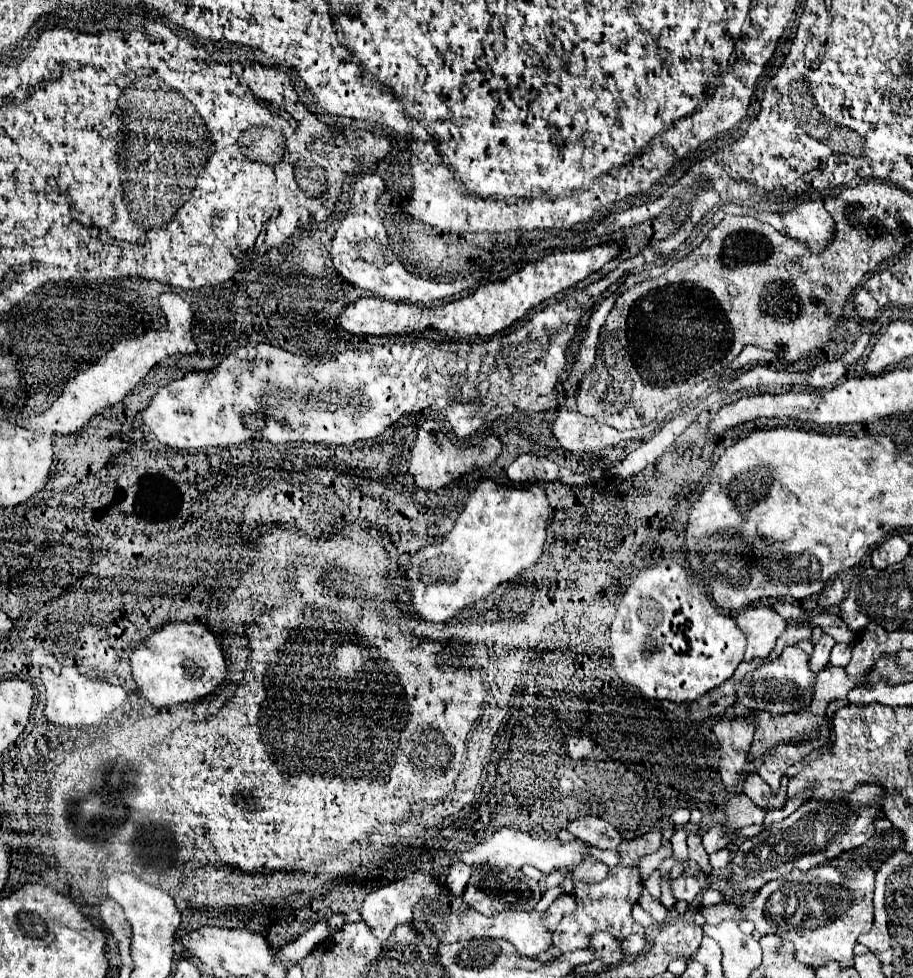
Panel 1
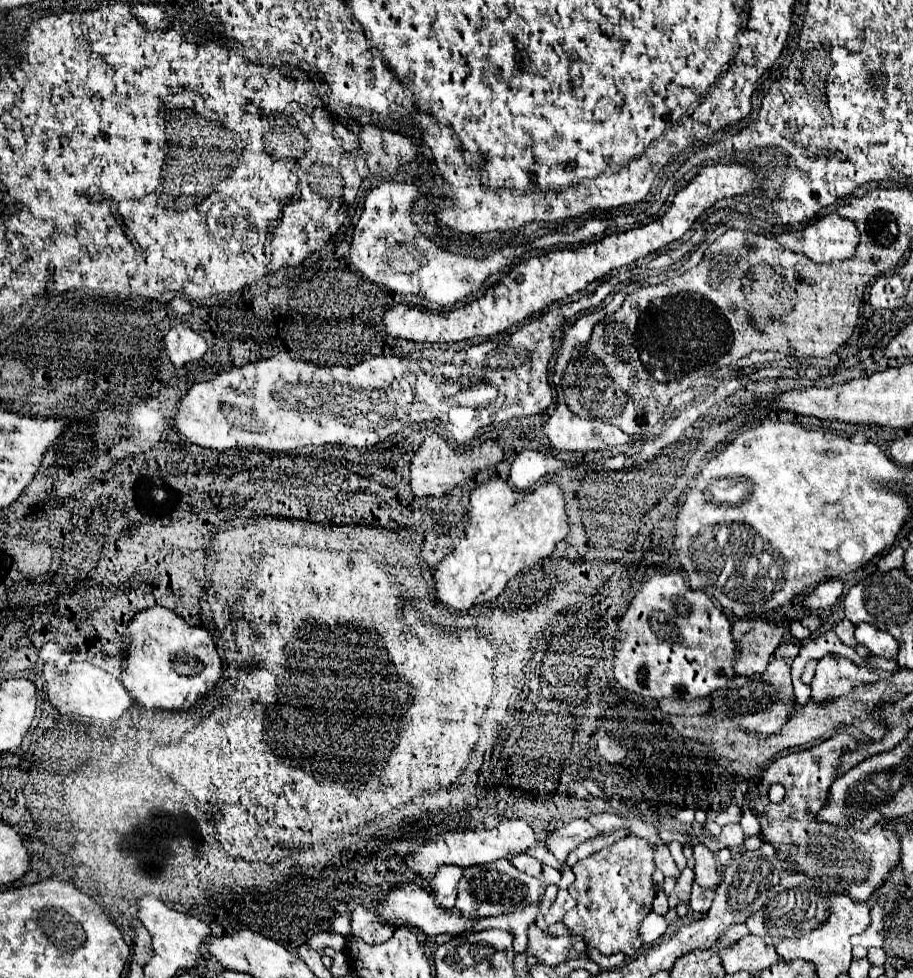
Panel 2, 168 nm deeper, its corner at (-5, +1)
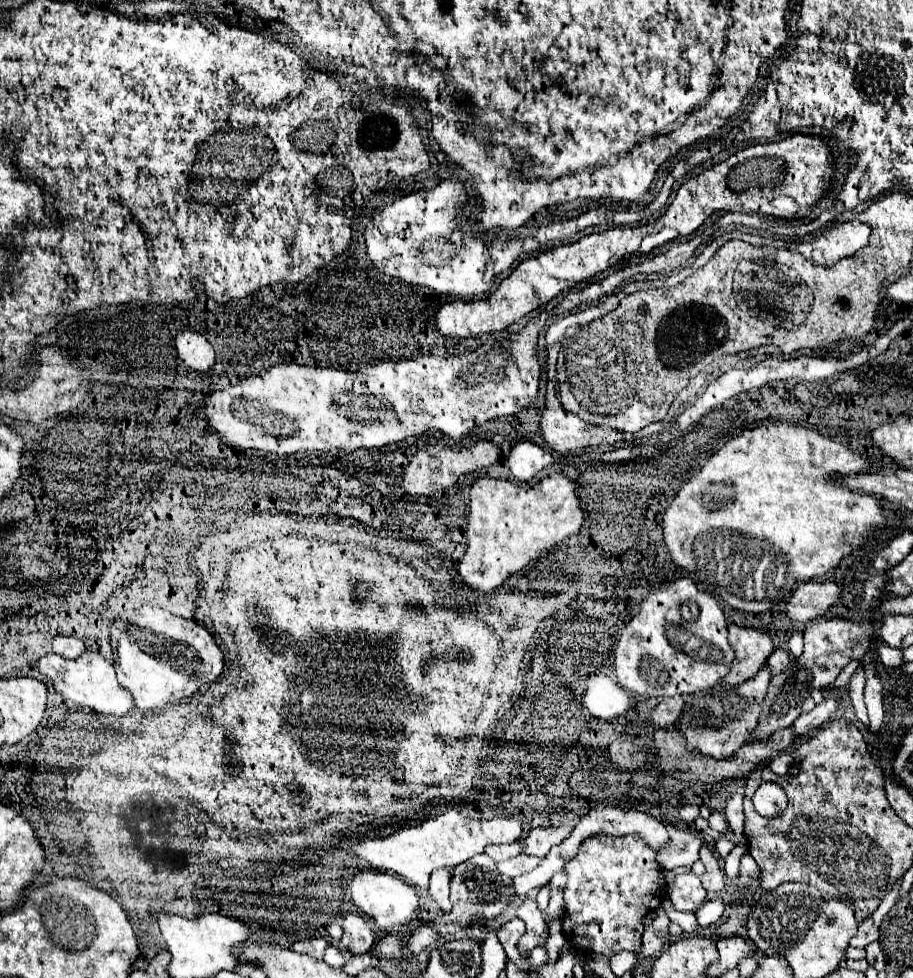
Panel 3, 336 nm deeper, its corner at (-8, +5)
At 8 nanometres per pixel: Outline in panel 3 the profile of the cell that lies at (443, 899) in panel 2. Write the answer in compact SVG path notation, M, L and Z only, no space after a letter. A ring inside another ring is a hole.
M441 868L435 874L431 874L429 884L429 896L439 904L443 912L451 912L451 900L449 900L449 882L451 880L451 868Z

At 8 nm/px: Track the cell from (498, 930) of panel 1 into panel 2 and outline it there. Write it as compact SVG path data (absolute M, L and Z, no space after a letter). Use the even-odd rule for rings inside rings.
M400 884L394 892L388 894L388 898L382 902L378 900L378 912L380 916L390 922L390 924L396 924L396 920L404 922L404 924L410 924L410 926L416 926L418 930L422 930L424 934L428 936L440 936L440 934L452 934L452 936L460 936L460 934L466 934L466 932L472 932L474 924L478 922L478 918L464 918L462 914L456 914L456 912L448 912L444 908L440 908L436 902L434 902L434 896L424 890L420 884Z

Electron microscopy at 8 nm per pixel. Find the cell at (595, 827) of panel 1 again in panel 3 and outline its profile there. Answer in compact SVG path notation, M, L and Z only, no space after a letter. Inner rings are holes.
M561 826L561 828L531 828L529 834L523 840L523 854L529 856L547 856L547 852L561 844L563 838L567 838L567 834L571 834L571 826Z

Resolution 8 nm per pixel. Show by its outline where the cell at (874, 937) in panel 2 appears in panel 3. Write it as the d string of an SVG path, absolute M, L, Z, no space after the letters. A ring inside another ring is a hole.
M865 918L861 924L859 924L859 930L857 934L851 938L849 946L857 948L866 948L867 944L879 940L879 928L873 924L871 918Z

